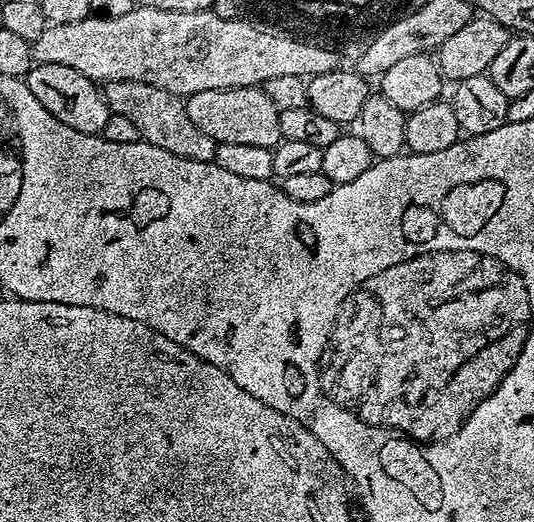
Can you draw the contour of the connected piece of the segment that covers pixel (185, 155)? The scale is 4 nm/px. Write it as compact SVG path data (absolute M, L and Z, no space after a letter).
M106 81L103 92L110 113L124 115L139 130L141 140L163 147L163 151L171 151L171 155L179 155L183 159L214 160L218 142L213 141L211 135L203 135L203 131L199 131L191 115L187 115L184 100L174 93L163 90L163 87L151 87L151 83L134 81Z

